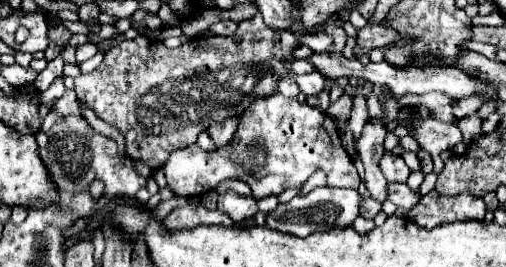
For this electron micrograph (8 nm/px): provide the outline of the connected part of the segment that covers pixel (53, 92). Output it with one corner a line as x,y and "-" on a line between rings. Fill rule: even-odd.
63,76
57,77
46,91
41,92
39,101
40,103
45,104
50,101
56,100
60,98
65,91
66,87
64,85

